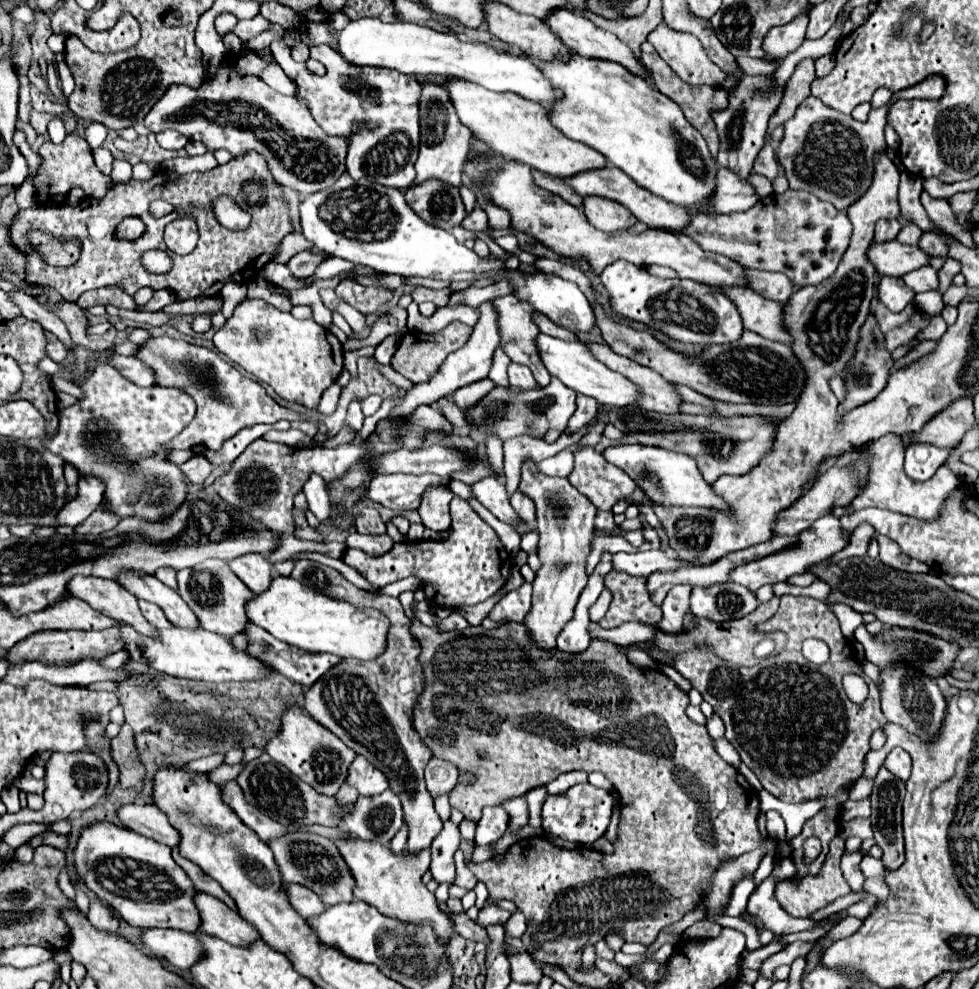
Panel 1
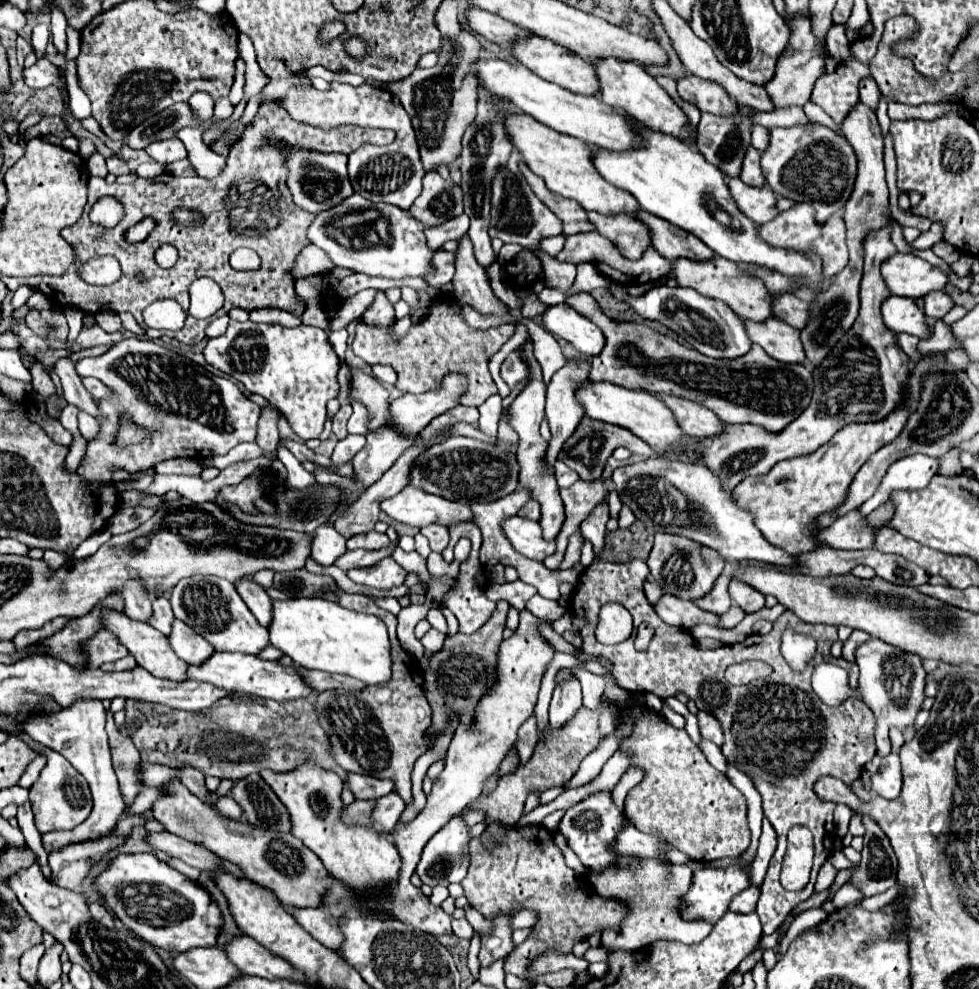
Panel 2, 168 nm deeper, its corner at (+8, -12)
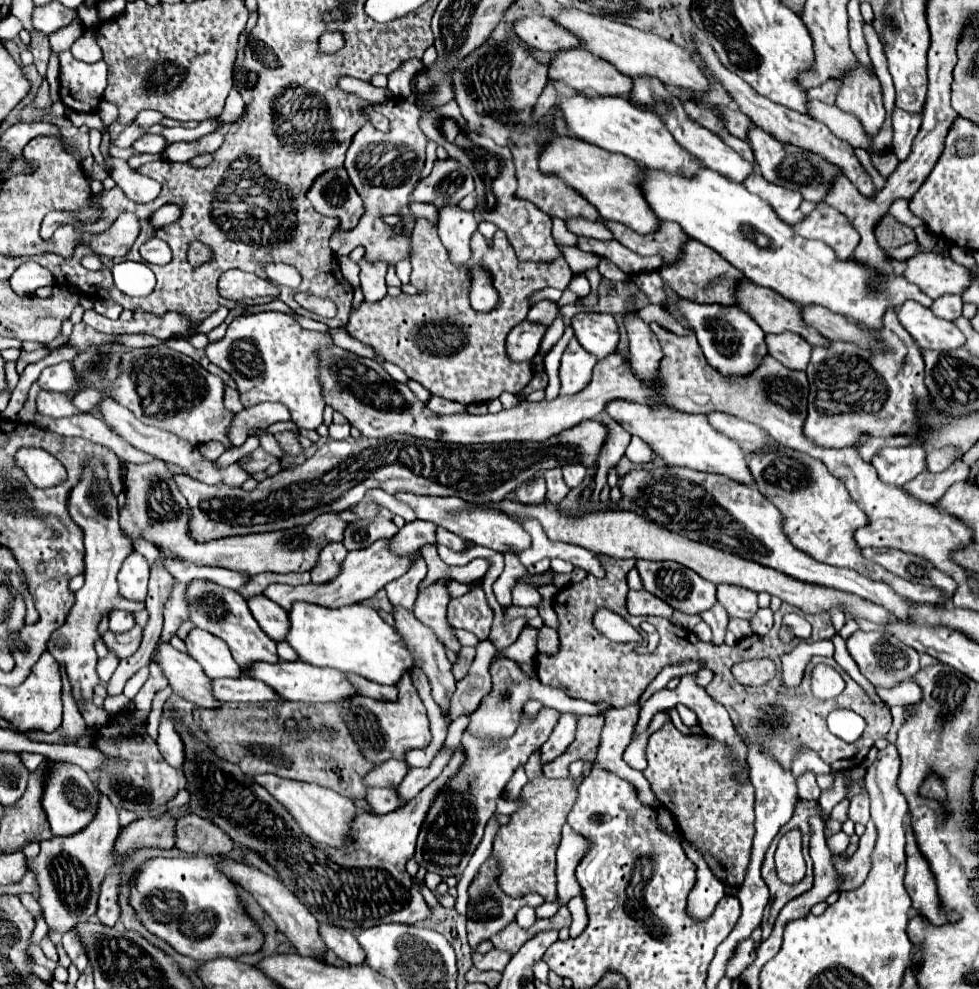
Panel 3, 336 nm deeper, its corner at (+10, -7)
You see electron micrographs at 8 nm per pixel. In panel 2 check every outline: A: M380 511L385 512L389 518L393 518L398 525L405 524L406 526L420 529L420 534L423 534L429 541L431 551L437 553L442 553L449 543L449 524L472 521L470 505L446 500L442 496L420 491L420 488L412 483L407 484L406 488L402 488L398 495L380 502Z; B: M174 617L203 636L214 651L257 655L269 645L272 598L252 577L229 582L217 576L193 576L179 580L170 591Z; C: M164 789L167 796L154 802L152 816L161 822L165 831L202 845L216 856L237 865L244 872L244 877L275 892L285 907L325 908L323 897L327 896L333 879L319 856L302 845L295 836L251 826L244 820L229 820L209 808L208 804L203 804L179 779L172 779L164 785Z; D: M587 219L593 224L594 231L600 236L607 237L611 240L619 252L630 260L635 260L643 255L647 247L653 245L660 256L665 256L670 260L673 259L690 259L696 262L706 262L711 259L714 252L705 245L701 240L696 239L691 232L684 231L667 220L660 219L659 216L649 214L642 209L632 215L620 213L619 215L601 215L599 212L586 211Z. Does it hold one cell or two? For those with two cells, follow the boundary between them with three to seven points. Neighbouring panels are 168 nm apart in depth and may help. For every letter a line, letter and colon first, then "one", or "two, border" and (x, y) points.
A: two, border (447, 526), (433, 522), (419, 528)
B: two, border (235, 583), (235, 589), (248, 610), (259, 623), (267, 627)
C: one
D: two, border (631, 215), (646, 227), (652, 244)

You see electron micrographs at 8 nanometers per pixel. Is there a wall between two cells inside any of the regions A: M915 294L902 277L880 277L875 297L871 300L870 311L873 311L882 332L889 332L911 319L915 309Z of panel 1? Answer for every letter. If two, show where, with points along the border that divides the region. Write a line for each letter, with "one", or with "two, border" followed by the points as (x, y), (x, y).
A: two, border (875, 296), (893, 312), (901, 311), (907, 305), (913, 304)

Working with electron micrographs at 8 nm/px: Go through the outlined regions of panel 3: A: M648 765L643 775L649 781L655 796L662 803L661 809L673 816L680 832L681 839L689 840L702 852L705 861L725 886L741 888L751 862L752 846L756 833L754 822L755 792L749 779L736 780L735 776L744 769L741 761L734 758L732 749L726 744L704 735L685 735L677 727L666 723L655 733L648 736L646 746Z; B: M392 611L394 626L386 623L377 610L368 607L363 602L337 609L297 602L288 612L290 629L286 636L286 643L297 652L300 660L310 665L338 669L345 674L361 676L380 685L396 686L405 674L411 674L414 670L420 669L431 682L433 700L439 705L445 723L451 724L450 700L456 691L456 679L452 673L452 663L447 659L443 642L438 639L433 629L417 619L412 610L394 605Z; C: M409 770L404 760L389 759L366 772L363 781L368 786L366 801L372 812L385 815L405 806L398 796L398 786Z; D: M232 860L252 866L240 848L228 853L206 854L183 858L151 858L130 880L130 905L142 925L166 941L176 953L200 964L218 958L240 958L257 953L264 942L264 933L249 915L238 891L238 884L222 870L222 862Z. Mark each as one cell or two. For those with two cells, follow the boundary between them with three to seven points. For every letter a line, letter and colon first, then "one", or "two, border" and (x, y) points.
A: one
B: two, border (394, 626), (412, 652), (417, 668)
C: two, border (368, 788), (370, 786), (389, 785), (397, 788)
D: one

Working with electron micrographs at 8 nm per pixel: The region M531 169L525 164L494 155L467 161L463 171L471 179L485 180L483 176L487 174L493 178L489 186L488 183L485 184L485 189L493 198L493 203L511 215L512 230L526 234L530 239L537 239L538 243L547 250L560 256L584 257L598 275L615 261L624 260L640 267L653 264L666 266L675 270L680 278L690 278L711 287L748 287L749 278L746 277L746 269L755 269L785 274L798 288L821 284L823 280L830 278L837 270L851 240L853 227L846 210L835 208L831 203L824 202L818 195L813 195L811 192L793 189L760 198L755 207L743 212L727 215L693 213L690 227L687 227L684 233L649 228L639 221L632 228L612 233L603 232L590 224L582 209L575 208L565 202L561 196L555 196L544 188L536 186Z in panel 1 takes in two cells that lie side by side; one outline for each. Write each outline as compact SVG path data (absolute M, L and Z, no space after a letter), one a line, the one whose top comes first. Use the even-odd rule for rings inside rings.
M501 156L479 157L467 161L463 171L471 179L485 180L483 176L491 176L493 182L485 184L485 189L493 198L493 203L505 209L511 216L511 228L526 234L530 239L537 239L547 250L569 258L584 257L591 269L598 275L603 269L624 260L635 266L666 266L677 272L680 278L690 278L695 282L711 287L748 287L749 278L746 268L738 261L731 260L719 253L709 252L701 248L695 240L684 233L668 232L649 228L642 222L636 222L632 228L608 233L594 228L587 220L582 209L571 206L561 196L555 196L535 185L531 167L503 159Z
M787 189L785 193L760 198L755 207L743 212L727 215L693 213L690 227L686 228L684 234L706 251L727 256L746 269L785 274L798 288L821 284L835 273L850 244L852 230L846 210L835 208L811 192Z

